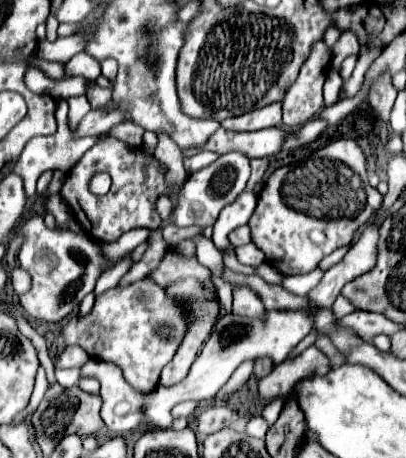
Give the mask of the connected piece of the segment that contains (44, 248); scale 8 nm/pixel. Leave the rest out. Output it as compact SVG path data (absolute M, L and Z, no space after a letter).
M41 215L29 217L19 227L19 233L23 235L23 245L17 255L19 265L27 269L33 279L31 291L19 295L19 303L33 319L55 323L69 317L83 297L93 291L99 275L115 265L103 255L101 247L91 237L69 229L49 229Z

